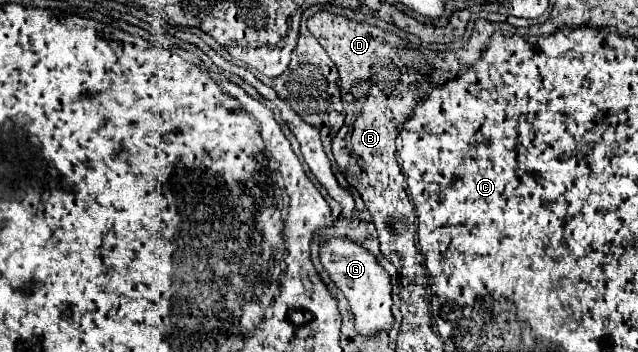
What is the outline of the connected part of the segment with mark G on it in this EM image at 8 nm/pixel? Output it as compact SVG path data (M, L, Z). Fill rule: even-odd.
M332 238L320 244L320 262L330 272L334 284L346 294L356 318L356 332L360 336L374 336L376 332L388 330L392 326L394 318L390 312L390 274L378 264L376 256L370 250L352 242L350 238Z

